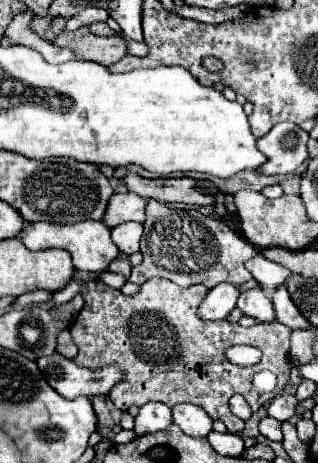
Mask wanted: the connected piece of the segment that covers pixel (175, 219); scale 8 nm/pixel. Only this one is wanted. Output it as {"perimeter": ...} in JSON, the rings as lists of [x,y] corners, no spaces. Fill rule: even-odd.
{"perimeter":[[[151,200],[147,204],[147,220],[143,224],[143,262],[133,268],[129,278],[123,278],[113,272],[101,272],[99,280],[111,288],[125,286],[125,282],[143,284],[145,280],[159,276],[167,278],[179,286],[205,284],[207,288],[215,288],[221,282],[231,282],[241,286],[251,280],[251,272],[245,268],[245,260],[251,260],[259,250],[247,240],[239,238],[225,222],[213,216],[203,216],[197,210],[179,210],[171,208],[163,202]]]}

